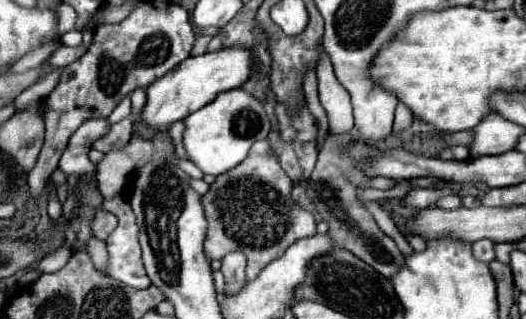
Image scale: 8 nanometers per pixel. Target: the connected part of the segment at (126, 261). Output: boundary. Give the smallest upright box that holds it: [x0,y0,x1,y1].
[102,194,150,290]

